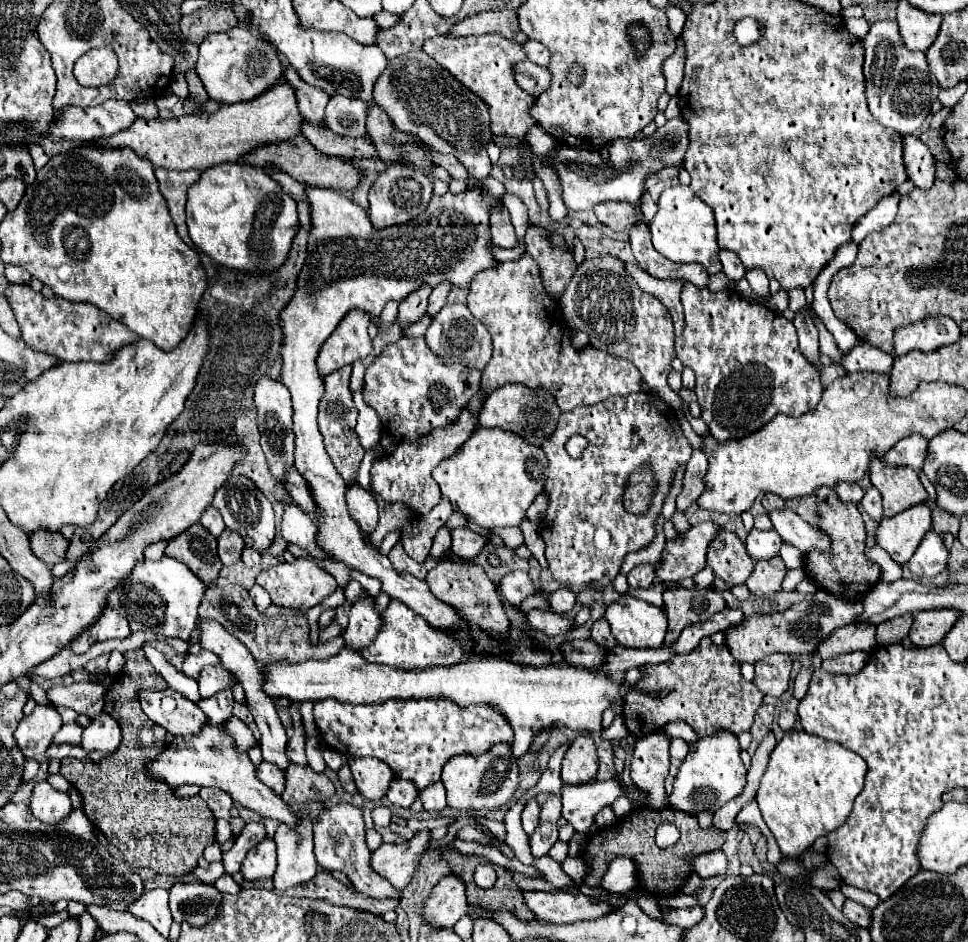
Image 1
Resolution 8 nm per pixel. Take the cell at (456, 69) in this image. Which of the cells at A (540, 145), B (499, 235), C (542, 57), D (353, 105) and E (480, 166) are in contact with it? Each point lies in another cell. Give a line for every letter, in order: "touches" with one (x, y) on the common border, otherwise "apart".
A: touches (527, 135)
B: apart
C: touches (524, 52)
D: apart
E: touches (465, 86)

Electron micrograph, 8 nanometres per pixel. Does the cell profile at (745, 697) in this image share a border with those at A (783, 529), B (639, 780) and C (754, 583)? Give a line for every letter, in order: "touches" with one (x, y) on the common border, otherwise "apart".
A: apart
B: touches (650, 734)
C: apart

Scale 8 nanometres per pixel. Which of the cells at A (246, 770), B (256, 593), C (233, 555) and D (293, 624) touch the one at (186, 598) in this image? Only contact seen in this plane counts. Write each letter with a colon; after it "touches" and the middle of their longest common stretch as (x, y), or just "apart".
A: apart
B: apart
C: apart
D: touches (201, 601)

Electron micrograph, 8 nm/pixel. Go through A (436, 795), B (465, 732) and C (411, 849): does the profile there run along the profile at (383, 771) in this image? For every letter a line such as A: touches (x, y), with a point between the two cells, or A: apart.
A: apart
B: touches (377, 758)
C: apart

